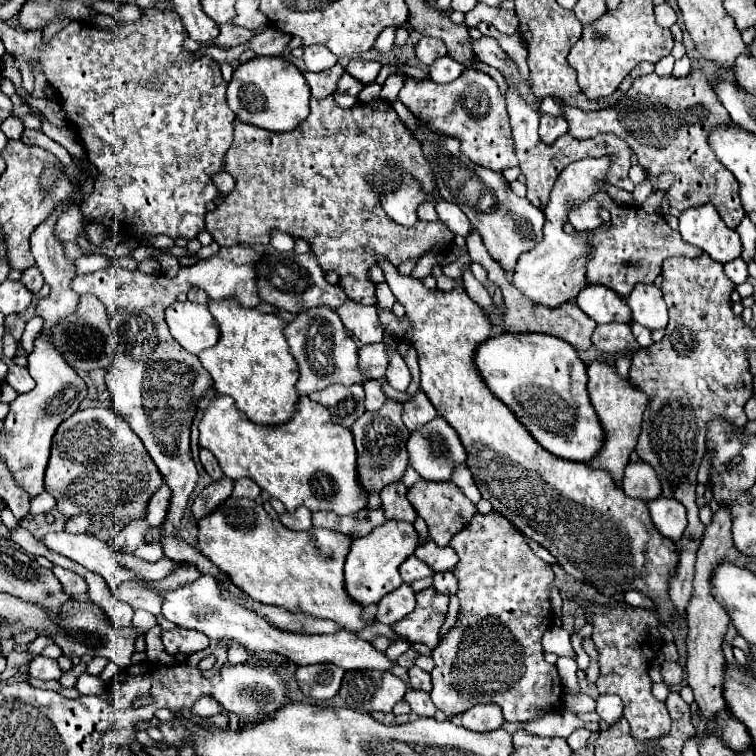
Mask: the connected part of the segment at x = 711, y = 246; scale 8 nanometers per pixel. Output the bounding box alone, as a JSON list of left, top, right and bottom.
[678,205,742,263]

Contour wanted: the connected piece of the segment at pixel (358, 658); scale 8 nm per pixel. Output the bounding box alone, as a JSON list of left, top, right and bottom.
[160,575,394,679]

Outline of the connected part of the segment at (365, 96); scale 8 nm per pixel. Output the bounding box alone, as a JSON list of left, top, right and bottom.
[358,83,380,103]

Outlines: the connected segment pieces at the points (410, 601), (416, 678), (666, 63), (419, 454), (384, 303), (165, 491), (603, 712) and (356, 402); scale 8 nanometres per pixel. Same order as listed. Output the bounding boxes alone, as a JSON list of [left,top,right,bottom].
[[376,583,416,625],[408,667,432,691],[656,55,674,77],[406,419,466,481],[379,282,396,310],[144,485,170,527],[596,695,624,725],[310,385,364,429]]

